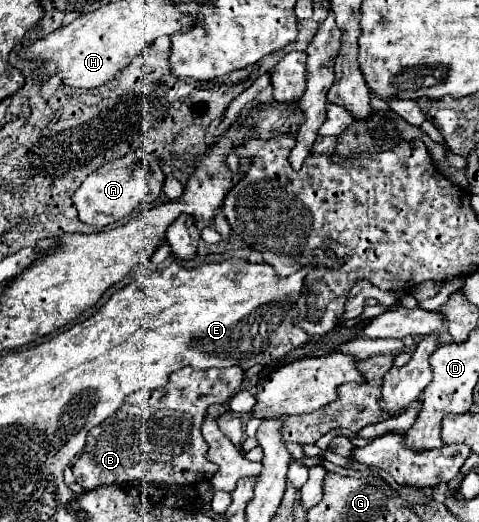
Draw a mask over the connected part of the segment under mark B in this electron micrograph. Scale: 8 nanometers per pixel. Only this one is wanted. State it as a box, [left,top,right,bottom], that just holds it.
[73,366,243,490]

